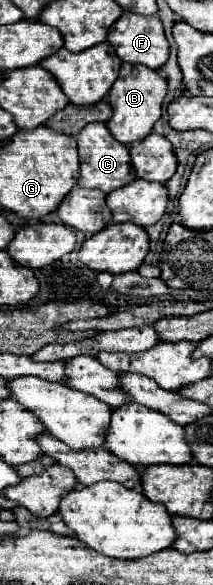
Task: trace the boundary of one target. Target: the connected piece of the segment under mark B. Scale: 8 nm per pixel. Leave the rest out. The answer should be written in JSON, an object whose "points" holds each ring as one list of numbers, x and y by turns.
{"points":[[123,64,117,82,109,90,109,104,113,108,113,116,107,122,109,132,123,144,147,138,153,130,153,124,161,118,165,96,167,96,167,80,161,78,155,70,141,64]]}

